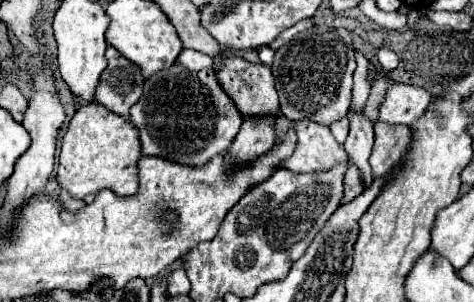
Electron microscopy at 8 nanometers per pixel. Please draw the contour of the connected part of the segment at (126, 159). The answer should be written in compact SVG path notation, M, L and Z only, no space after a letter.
M83 105L77 109L61 141L57 185L71 197L87 197L109 187L119 195L133 195L137 191L137 159L141 145L137 129L131 121L113 115L103 105Z

